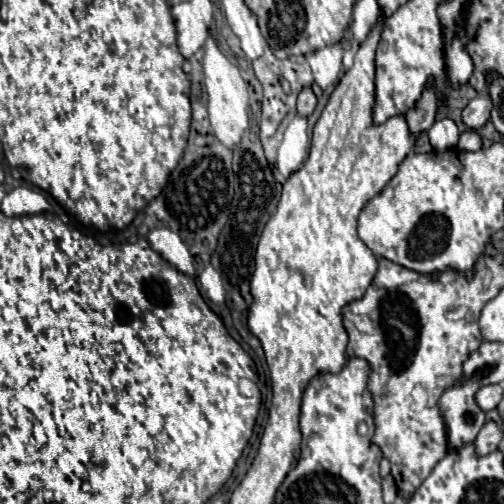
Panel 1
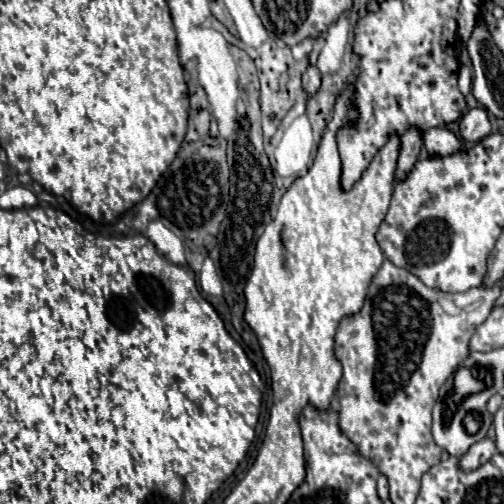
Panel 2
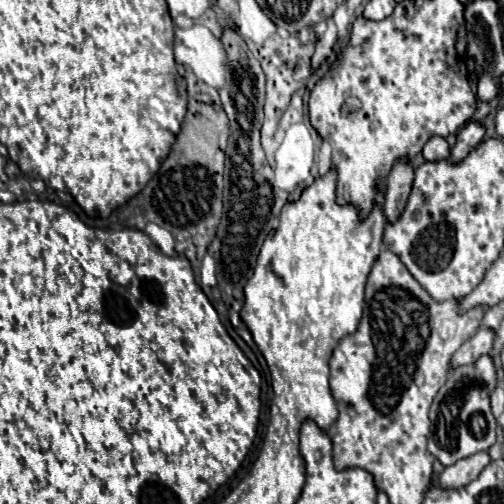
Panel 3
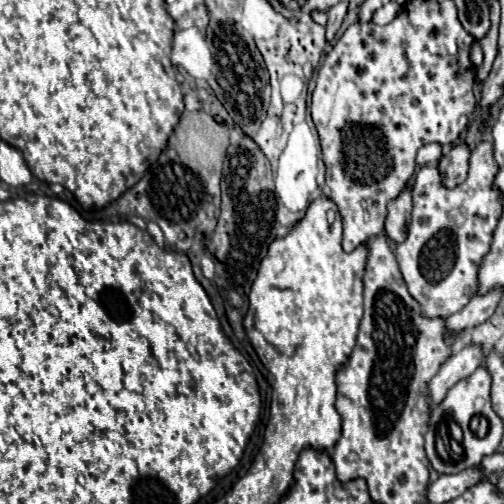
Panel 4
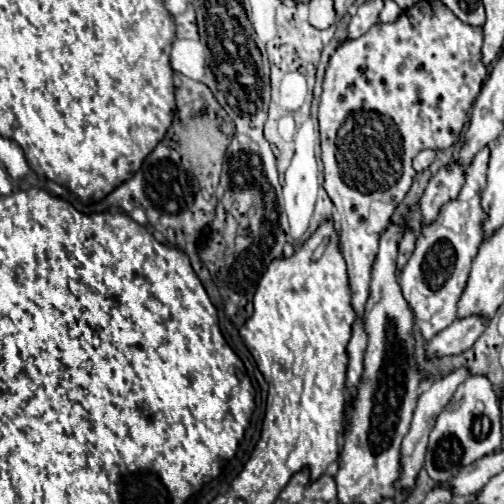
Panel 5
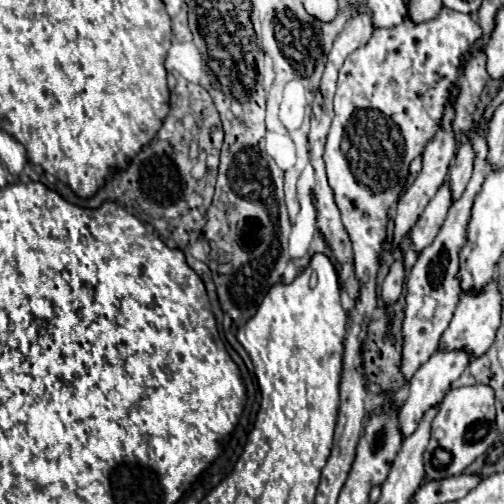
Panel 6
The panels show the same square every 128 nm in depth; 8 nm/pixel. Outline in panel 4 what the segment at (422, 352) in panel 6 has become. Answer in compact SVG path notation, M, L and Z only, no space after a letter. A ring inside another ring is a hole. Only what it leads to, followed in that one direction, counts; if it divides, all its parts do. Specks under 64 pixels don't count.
M480 142L472 150L466 182L456 186L454 190L442 186L440 172L434 166L422 166L416 174L414 188L412 188L414 210L412 210L412 220L410 220L410 228L408 228L410 232L402 244L394 244L394 252L396 252L400 272L404 276L410 296L420 304L424 316L428 316L428 318L448 318L448 316L452 316L452 312L460 312L460 308L464 308L464 304L468 304L468 300L476 292L478 266L480 266L482 256L490 248L492 232L494 232L500 212L502 212L502 196L498 190L492 188L496 172L498 172L498 166L492 156L492 144Z

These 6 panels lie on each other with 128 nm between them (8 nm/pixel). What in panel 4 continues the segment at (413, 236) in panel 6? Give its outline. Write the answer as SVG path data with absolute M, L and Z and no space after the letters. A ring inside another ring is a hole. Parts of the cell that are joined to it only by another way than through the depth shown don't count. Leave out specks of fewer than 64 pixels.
M464 144L454 146L446 156L442 156L438 168L440 168L442 184L446 188L456 188L466 180L468 158L470 158L470 150Z

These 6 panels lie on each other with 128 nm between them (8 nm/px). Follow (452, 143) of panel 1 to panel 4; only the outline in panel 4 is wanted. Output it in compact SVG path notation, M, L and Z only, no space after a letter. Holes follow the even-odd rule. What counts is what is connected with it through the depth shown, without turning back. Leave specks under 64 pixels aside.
M426 144L418 150L418 156L416 156L416 164L418 166L426 166L426 164L432 164L432 162L438 162L442 156L442 148L438 144Z

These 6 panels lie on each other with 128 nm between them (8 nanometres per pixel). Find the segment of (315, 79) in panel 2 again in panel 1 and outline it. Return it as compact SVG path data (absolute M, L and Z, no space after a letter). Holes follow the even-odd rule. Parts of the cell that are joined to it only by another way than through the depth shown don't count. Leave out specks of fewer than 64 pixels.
M304 88L300 94L298 94L298 112L302 116L310 116L316 108L316 94L312 92L312 88Z

